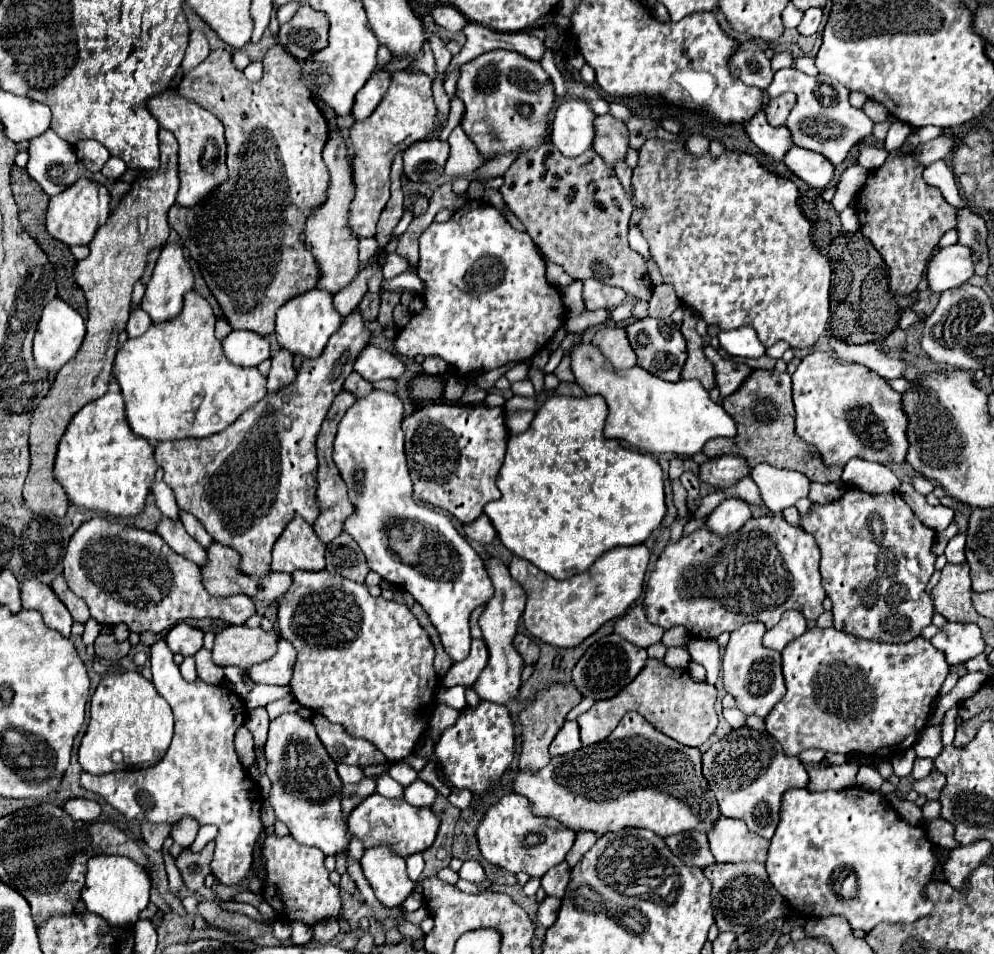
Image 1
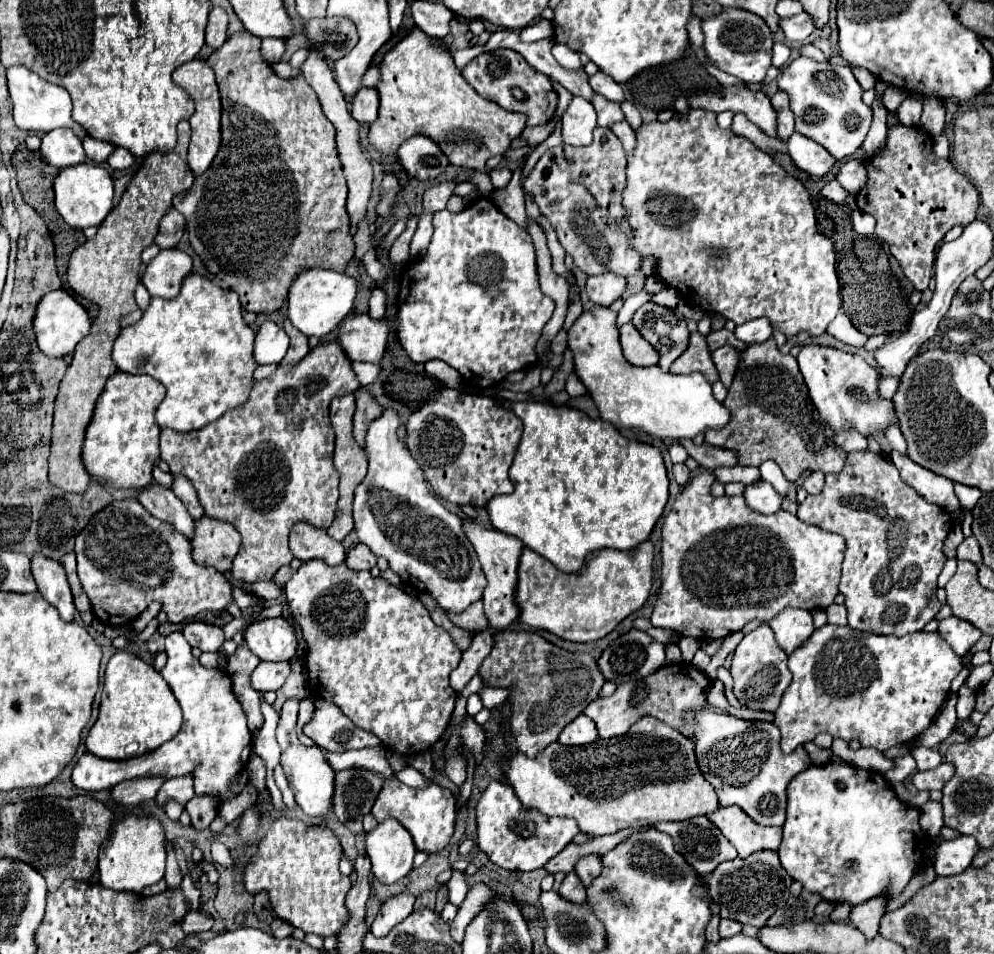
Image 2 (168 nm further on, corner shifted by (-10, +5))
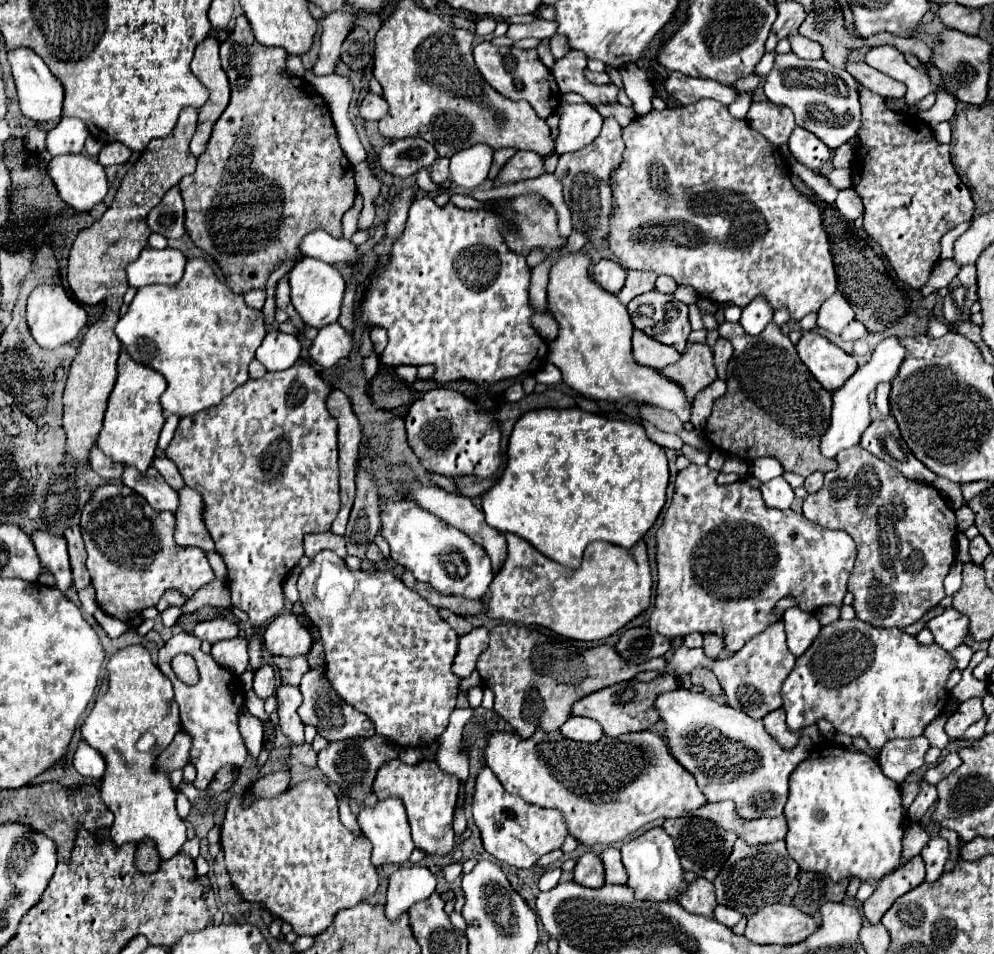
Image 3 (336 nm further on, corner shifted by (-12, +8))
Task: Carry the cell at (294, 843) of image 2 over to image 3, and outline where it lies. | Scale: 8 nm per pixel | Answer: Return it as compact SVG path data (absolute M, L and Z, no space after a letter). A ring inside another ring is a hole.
M301 782L295 788L289 788L289 790L285 790L283 794L279 794L275 798L257 800L249 808L241 806L241 802L239 802L241 796L243 794L233 796L231 802L229 802L229 806L227 806L225 820L223 820L223 826L221 826L221 846L225 844L225 864L229 868L231 880L233 880L233 884L237 886L237 890L243 894L243 898L247 902L259 902L259 904L263 904L271 914L275 914L277 918L289 922L293 926L293 932L299 934L299 936L319 936L321 932L325 932L331 926L331 922L333 922L333 918L335 918L335 914L339 910L351 908L351 906L363 902L367 896L371 896L377 890L377 884L379 884L377 870L375 870L375 866L369 860L371 848L365 846L365 844L361 844L361 842L357 842L357 838L341 824L339 812L337 812L337 796L333 794L333 790L327 784L323 784L323 782Z

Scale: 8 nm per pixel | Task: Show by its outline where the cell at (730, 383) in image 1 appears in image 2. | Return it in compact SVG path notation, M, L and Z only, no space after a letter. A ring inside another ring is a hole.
M723 345L723 347L715 349L715 351L711 351L711 359L713 359L713 363L715 363L717 369L719 369L721 383L723 383L725 387L729 387L731 381L733 381L735 371L737 371L737 367L739 367L739 365L737 365L737 363L739 363L737 351L735 351L731 345Z

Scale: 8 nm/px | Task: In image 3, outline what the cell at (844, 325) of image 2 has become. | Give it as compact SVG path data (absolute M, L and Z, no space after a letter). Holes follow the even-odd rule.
M839 292L835 296L831 296L831 300L827 300L823 304L823 308L819 308L819 312L817 312L817 326L825 328L833 334L841 334L843 328L853 320L855 320L853 308Z

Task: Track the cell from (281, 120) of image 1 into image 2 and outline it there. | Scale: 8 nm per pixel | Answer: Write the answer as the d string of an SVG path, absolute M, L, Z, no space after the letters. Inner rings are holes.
M243 29L243 31L233 33L223 43L223 47L213 51L213 55L207 59L207 63L213 67L213 71L217 75L217 85L219 85L219 91L221 91L221 103L223 103L221 147L219 147L217 157L209 165L209 171L205 171L205 175L199 175L189 191L181 193L181 201L175 203L175 207L185 215L191 247L203 259L207 269L211 273L215 273L229 289L233 289L239 295L241 307L247 309L247 311L273 315L283 307L283 303L287 299L289 285L293 283L297 271L311 269L311 267L323 267L323 269L343 273L347 263L353 259L353 253L355 253L355 243L353 243L353 237L349 233L349 215L345 211L347 181L345 181L343 167L337 159L337 149L335 149L335 127L333 127L333 123L329 123L329 119L325 119L317 95L313 95L313 89L305 83L303 77L281 79L281 77L273 75L271 63L261 55L261 39L257 39L255 35L249 35L249 31Z

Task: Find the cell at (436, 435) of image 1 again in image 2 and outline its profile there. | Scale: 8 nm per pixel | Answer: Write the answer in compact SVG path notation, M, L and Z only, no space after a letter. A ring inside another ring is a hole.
M441 389L407 421L407 449L425 473L427 483L433 487L437 497L443 497L457 505L485 507L493 495L511 493L513 483L509 481L509 467L513 463L519 439L523 433L521 419L499 407L495 399L483 395L469 395L459 389Z

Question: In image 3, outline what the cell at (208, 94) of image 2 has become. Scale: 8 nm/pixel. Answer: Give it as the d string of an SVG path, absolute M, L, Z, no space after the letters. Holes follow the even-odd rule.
M205 38L201 44L197 44L191 60L191 72L195 72L195 78L209 90L209 100L199 110L197 132L193 134L189 146L191 154L199 158L207 148L215 122L229 104L229 82L219 64L219 42L215 38Z

